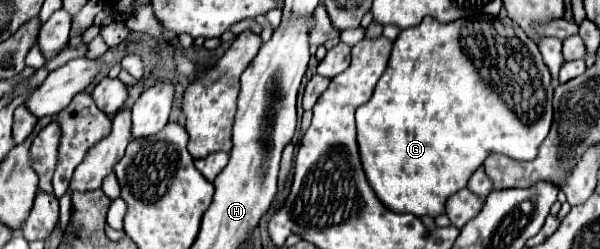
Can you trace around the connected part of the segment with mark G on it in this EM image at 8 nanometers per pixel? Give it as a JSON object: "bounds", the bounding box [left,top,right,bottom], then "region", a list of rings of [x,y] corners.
{"bounds":[355,17,552,217],"region":[[[431,17],[423,19],[419,25],[407,31],[401,31],[393,43],[387,71],[381,75],[373,97],[357,109],[357,115],[355,115],[357,117],[357,143],[359,143],[363,169],[377,197],[391,211],[413,213],[417,217],[443,215],[447,197],[461,191],[467,185],[469,177],[473,175],[477,167],[483,165],[487,155],[503,153],[517,161],[531,161],[537,157],[537,149],[551,128],[552,79],[542,59],[540,58],[537,63],[541,69],[541,89],[539,93],[533,91],[533,97],[531,97],[533,119],[525,123],[481,79],[475,65],[461,49],[459,31],[461,31],[461,21],[439,23],[437,19],[431,19]]]}

